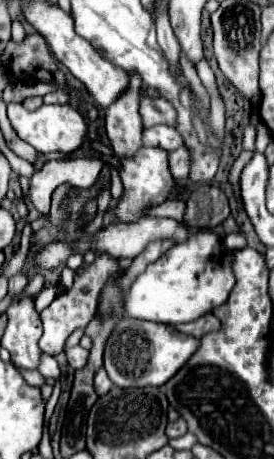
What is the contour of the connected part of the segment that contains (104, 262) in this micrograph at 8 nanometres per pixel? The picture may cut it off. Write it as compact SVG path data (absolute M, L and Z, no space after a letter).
M99 255L93 265L79 271L79 275L75 277L73 289L63 291L59 297L55 297L55 301L47 309L41 311L43 337L39 339L39 347L41 347L43 353L59 355L63 351L63 347L65 347L67 337L77 327L85 327L89 323L89 319L93 319L93 311L97 309L97 295L101 291L101 283L105 283L105 279L109 279L109 271L117 271L117 267L119 267L119 261L115 261L109 255Z

